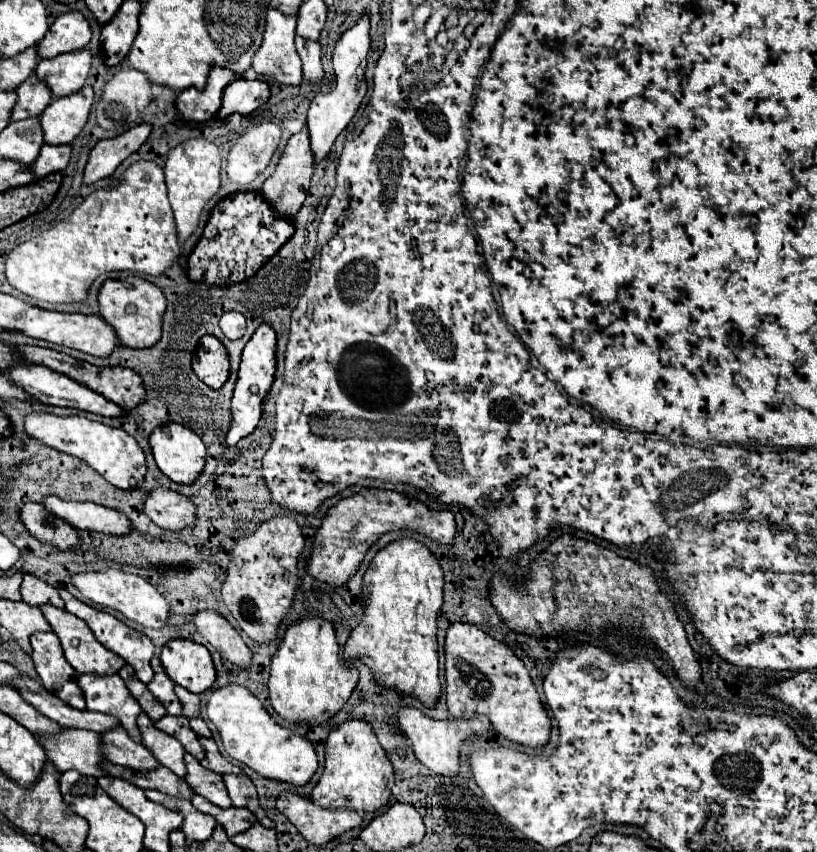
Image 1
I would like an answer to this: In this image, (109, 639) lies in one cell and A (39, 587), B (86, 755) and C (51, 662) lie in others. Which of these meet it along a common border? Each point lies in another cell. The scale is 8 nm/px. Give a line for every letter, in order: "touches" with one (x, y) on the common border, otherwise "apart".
A: touches (61, 598)
B: apart
C: apart

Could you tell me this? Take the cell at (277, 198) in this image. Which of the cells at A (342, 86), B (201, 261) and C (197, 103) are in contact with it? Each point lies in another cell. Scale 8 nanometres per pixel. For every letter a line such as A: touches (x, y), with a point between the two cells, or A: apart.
A: touches (309, 144)
B: touches (273, 207)
C: apart

